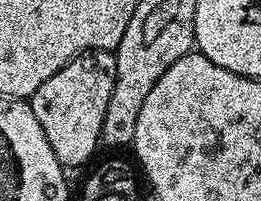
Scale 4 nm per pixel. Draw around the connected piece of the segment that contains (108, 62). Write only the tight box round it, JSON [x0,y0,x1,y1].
[28,50,116,168]

